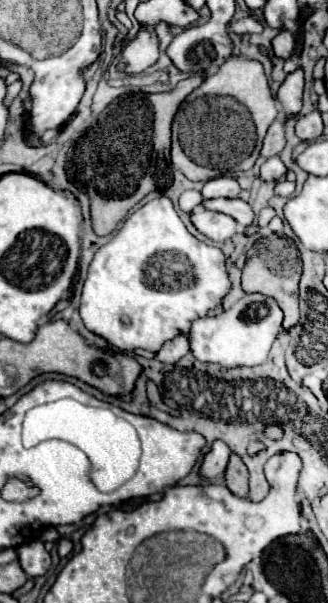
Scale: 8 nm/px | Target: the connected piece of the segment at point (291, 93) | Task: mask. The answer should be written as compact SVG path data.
M298 67L294 73L286 77L286 81L280 85L276 97L288 117L298 115L302 107L302 89L304 89L304 73L302 67Z

